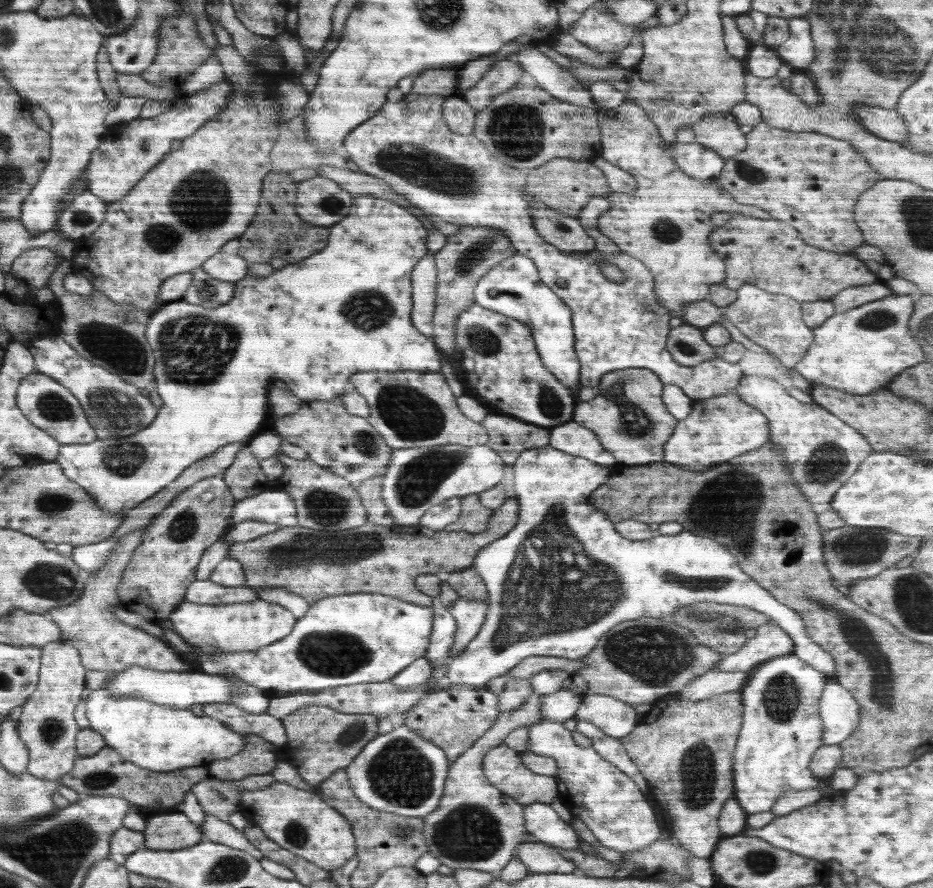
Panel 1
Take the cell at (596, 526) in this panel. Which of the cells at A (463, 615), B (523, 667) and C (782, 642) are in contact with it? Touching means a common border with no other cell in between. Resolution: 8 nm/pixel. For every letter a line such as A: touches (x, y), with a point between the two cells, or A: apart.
A: touches (474, 637)
B: touches (540, 656)
C: touches (785, 633)

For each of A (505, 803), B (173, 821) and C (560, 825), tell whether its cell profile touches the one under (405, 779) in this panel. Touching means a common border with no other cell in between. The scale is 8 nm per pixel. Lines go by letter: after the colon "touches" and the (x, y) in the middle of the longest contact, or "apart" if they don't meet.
A: touches (442, 794)
B: apart
C: apart

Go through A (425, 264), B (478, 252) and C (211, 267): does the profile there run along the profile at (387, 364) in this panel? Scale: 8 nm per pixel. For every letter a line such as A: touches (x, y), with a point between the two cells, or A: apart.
A: touches (411, 301)
B: touches (435, 345)
C: touches (240, 279)

